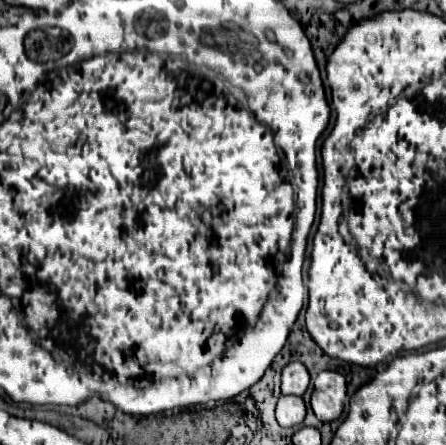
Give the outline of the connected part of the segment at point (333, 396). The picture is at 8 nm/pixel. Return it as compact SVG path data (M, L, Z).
M319 372L313 382L311 408L321 422L333 422L341 416L347 398L347 384L339 372Z

